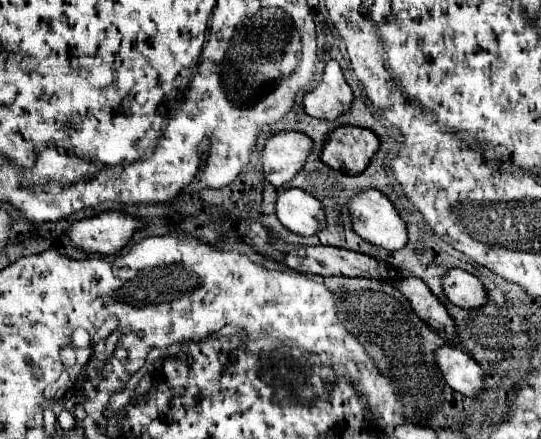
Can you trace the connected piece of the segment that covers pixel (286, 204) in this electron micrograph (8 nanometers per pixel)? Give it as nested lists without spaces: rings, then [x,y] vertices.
[[[301,189],[281,191],[275,203],[279,221],[299,235],[313,235],[323,227],[323,207]]]

